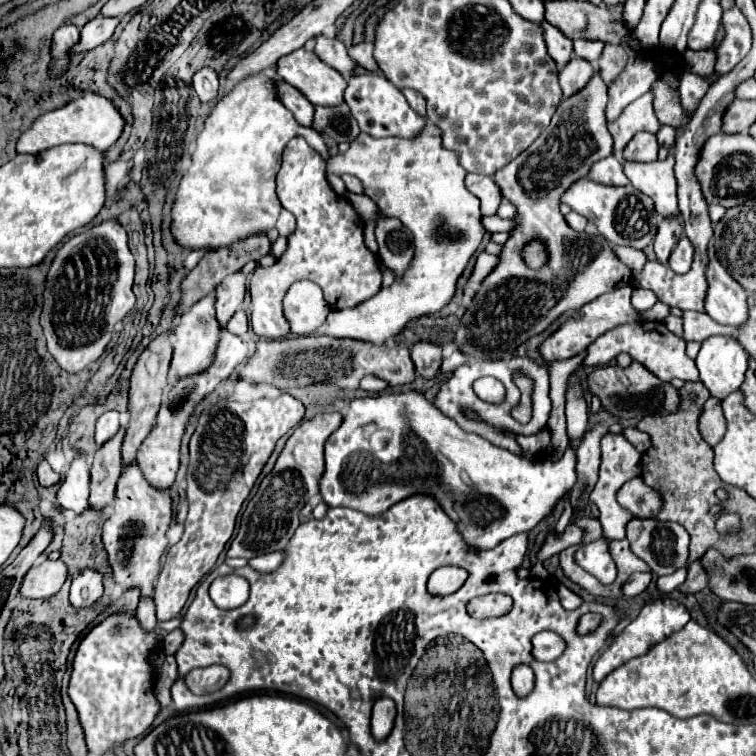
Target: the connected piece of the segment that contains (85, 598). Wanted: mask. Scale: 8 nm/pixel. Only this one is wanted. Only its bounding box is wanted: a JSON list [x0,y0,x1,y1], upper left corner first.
[69,570,103,608]

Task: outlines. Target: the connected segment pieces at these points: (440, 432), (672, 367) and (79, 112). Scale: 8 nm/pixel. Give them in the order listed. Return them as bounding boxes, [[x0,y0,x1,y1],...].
[[319,390,577,550],[577,321,699,382],[17,94,123,154]]

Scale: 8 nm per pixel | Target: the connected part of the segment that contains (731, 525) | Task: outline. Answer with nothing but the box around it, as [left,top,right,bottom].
[716,513,741,534]

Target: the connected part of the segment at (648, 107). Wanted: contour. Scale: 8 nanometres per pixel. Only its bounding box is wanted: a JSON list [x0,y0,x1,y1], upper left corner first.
[609,94,659,156]

